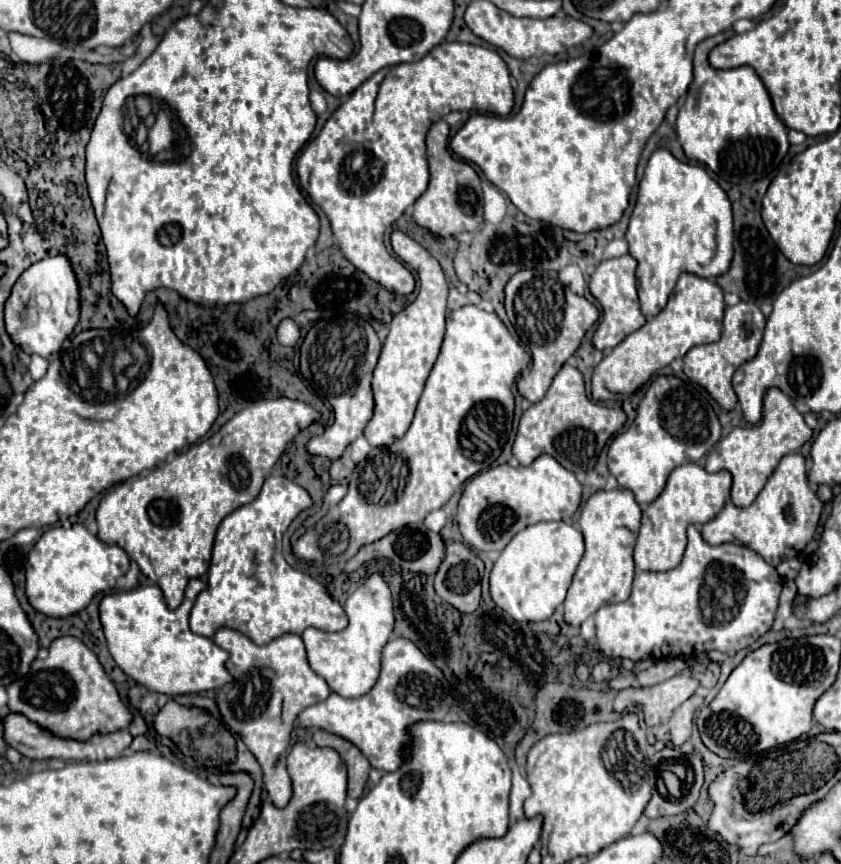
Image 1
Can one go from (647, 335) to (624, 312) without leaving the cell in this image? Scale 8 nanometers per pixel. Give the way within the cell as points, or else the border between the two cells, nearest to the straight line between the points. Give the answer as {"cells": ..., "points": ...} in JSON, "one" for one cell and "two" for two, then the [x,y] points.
{"cells":"two","points":[[605,352],[614,349],[633,331],[639,330],[647,322],[647,319]]}

